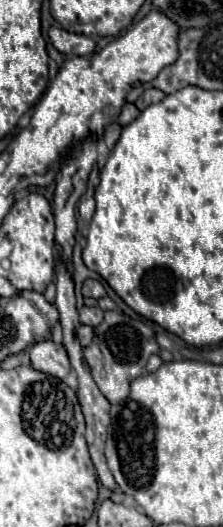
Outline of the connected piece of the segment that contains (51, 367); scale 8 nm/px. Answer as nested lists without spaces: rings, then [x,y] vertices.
[[[41,341],[31,347],[31,365],[33,369],[45,371],[57,379],[65,379],[71,371],[65,347],[53,341]]]

